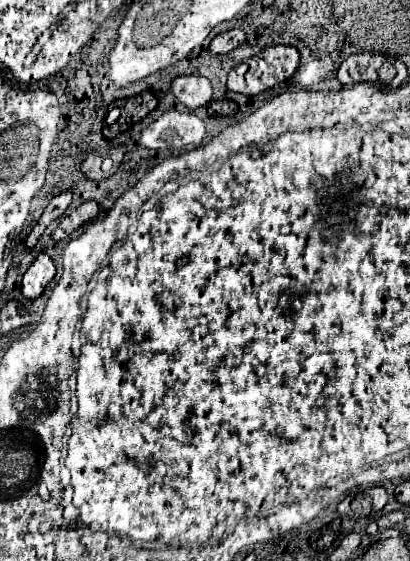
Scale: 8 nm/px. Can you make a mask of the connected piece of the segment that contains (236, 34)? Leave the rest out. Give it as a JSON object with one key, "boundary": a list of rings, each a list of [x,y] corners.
{"boundary":[[[231,29],[231,31],[219,33],[219,35],[209,43],[209,51],[215,53],[215,55],[229,53],[229,51],[237,49],[243,41],[245,41],[245,33],[243,33],[241,29]]]}

